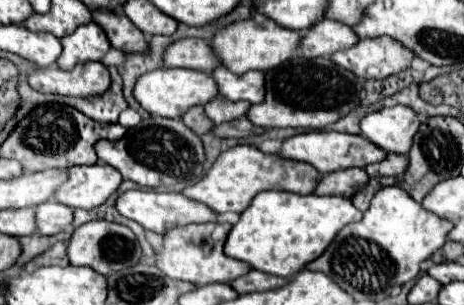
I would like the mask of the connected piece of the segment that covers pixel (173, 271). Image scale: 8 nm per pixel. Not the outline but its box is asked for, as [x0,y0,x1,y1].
[155,221,249,285]

